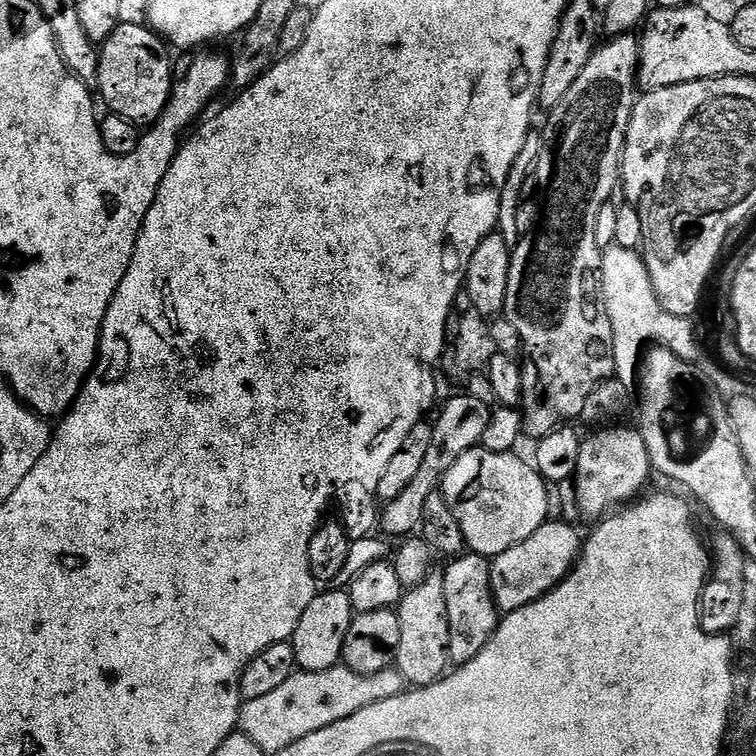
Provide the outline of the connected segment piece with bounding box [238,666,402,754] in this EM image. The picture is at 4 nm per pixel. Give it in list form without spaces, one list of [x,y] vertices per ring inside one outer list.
[[[337,666],[330,670],[317,672],[295,671],[278,690],[266,694],[263,698],[243,701],[239,731],[244,732],[266,754],[279,754],[286,746],[294,746],[306,734],[314,734],[317,730],[326,730],[326,726],[334,726],[334,722],[342,722],[342,718],[350,718],[358,710],[366,706],[374,706],[374,702],[382,702],[386,698],[394,698],[402,690],[400,673],[387,670],[363,676],[354,673],[345,666]]]

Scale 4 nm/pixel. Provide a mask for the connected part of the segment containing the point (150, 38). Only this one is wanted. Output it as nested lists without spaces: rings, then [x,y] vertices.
[[[119,24],[110,34],[110,38],[102,41],[98,48],[100,69],[98,70],[98,96],[108,107],[107,111],[114,116],[121,116],[138,126],[152,126],[166,110],[168,99],[172,96],[173,57],[168,57],[170,48],[161,37],[144,24]]]

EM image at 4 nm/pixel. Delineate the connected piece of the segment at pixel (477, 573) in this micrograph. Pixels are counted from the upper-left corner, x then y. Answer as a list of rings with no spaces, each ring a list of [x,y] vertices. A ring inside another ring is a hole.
[[[461,554],[451,561],[449,568],[443,569],[446,586],[446,618],[450,622],[450,642],[448,658],[453,665],[470,662],[490,642],[502,619],[496,606],[496,599],[490,586],[492,565],[489,557],[475,554]]]

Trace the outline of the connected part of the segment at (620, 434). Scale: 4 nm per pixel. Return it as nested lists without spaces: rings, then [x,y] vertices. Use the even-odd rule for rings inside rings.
[[[612,426],[601,427],[596,430],[601,432],[593,436],[585,435],[580,442],[574,485],[580,515],[591,522],[599,521],[613,506],[624,506],[635,501],[645,491],[643,488],[647,486],[648,479],[654,476],[650,454],[646,454],[646,442],[640,431],[635,427],[608,427]]]

